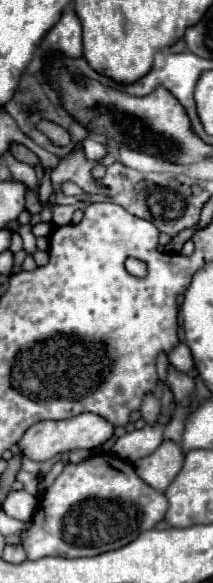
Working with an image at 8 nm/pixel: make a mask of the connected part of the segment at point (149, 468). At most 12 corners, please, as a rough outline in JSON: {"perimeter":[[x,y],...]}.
{"perimeter":[[162,441],[136,463],[150,487],[164,493],[182,469],[182,447]]}

